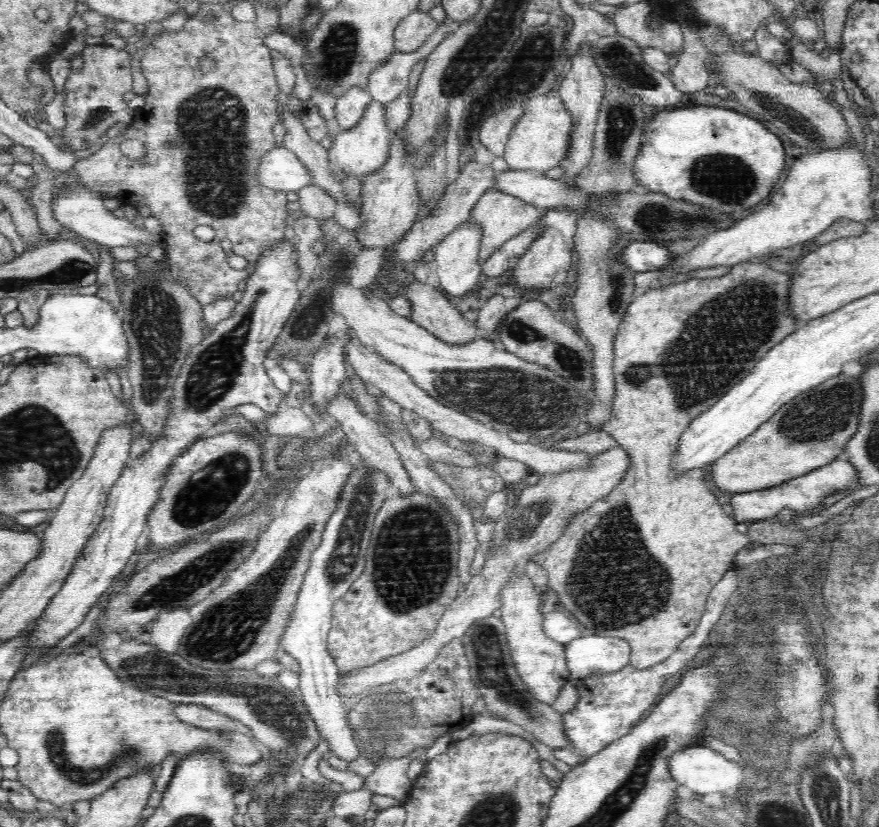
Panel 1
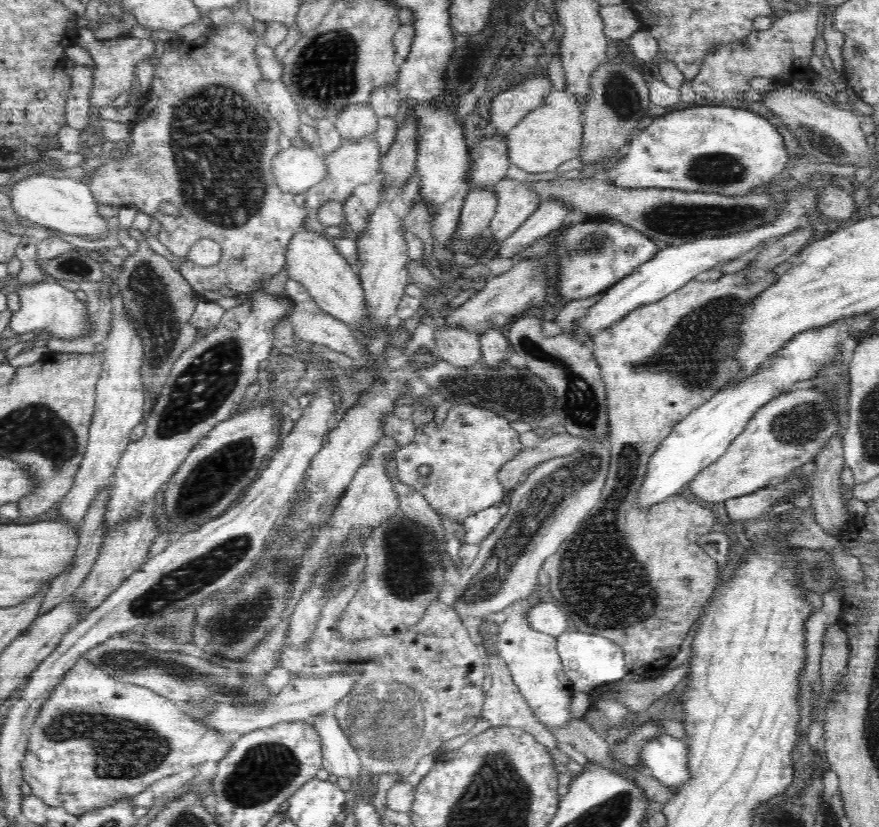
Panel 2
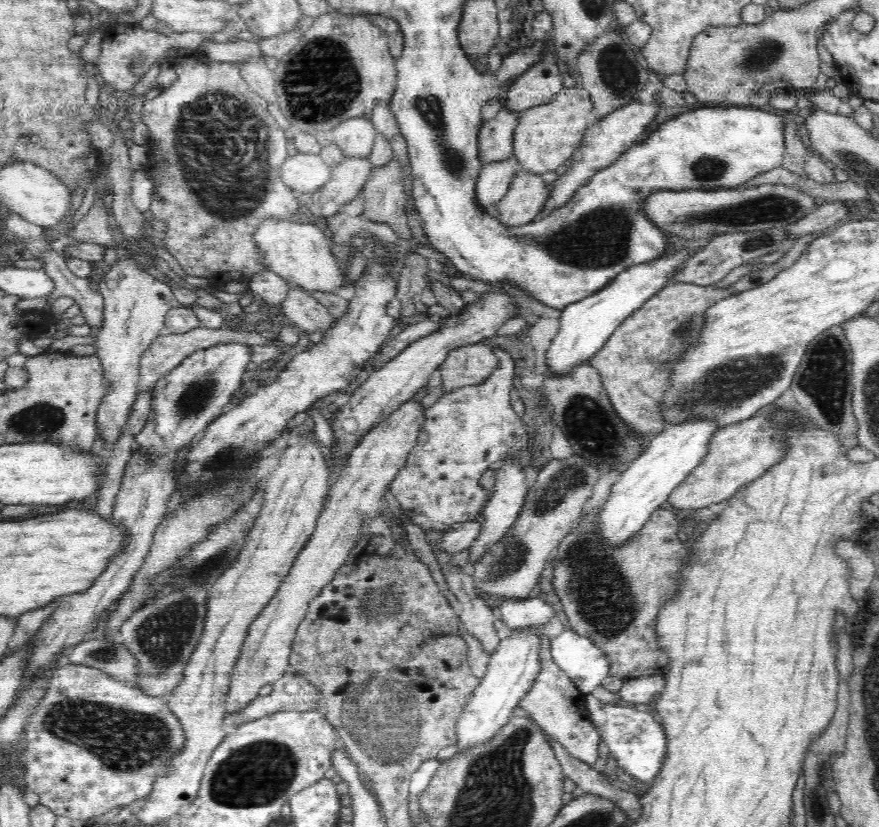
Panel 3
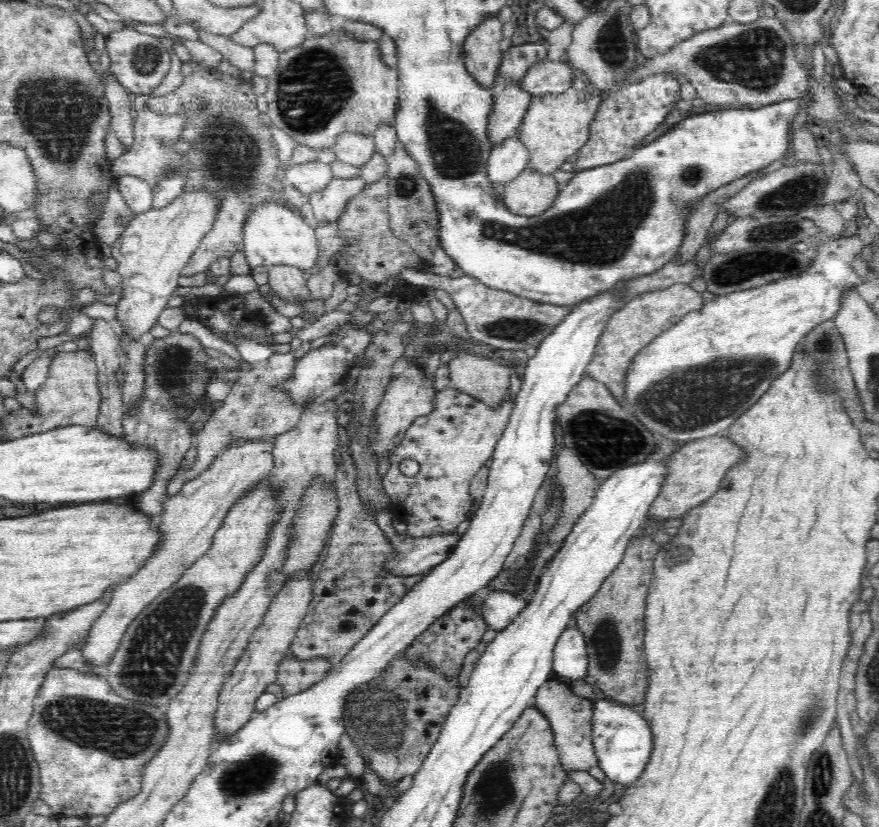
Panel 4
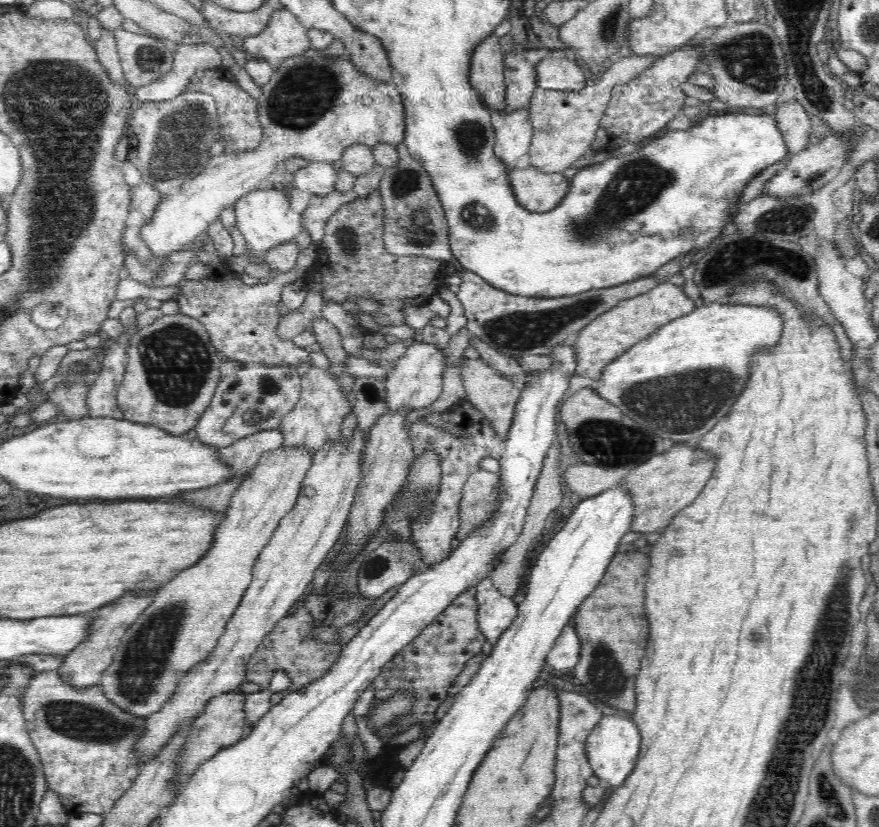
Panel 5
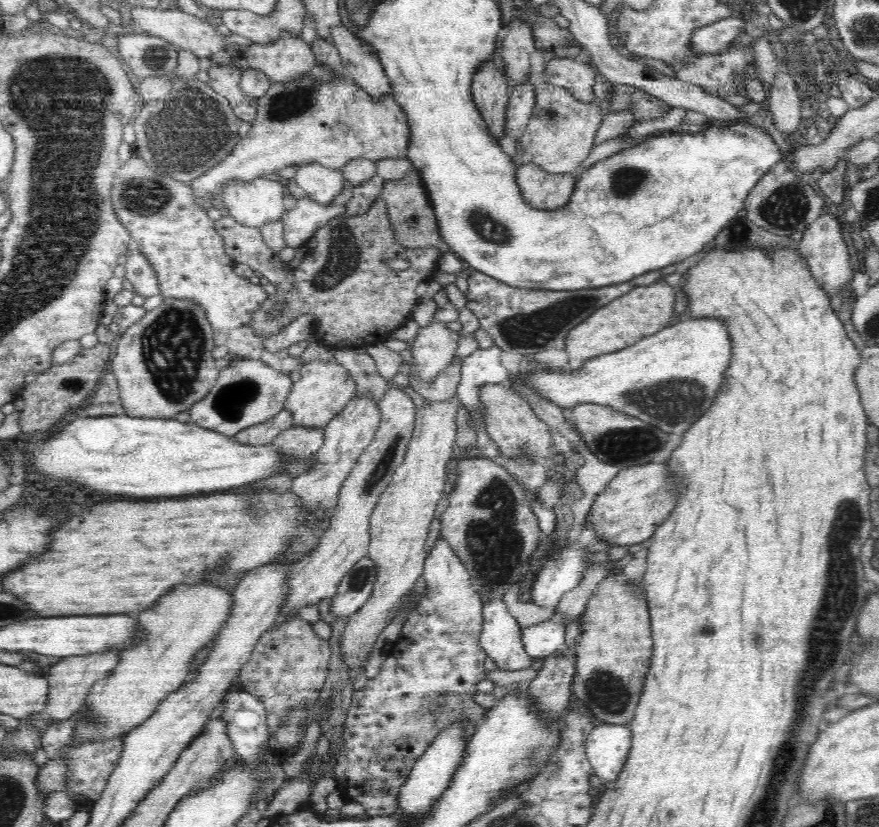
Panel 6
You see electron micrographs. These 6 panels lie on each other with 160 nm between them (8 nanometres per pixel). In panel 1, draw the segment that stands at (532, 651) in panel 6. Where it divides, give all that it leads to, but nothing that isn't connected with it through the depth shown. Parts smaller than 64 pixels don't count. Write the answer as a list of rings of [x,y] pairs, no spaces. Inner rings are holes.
[[[586,632],[565,645],[564,654],[570,679],[577,683],[598,673],[611,673],[630,662],[631,648],[622,638],[605,637]]]

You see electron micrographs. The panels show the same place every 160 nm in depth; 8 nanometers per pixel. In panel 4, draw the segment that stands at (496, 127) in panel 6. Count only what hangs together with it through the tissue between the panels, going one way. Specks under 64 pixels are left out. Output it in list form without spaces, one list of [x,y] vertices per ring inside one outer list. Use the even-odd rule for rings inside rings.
[[[496,15],[482,19],[470,31],[463,44],[467,72],[486,90],[496,89],[501,66],[502,23]]]

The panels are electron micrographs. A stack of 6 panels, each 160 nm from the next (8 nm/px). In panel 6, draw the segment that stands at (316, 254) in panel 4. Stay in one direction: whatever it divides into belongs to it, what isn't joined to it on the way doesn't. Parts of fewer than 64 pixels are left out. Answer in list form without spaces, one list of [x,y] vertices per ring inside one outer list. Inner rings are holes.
[[[268,176],[254,179],[230,179],[224,181],[221,187],[221,196],[226,206],[225,212],[234,217],[238,224],[262,228],[262,224],[274,219],[283,219],[287,210],[284,205],[284,185],[282,182],[272,181]]]

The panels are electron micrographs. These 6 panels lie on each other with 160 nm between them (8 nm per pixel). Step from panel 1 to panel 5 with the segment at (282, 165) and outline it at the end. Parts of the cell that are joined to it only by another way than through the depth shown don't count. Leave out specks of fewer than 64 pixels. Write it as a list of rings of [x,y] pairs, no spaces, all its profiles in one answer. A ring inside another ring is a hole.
[[[309,161],[309,163],[293,174],[293,186],[298,190],[309,191],[312,195],[326,197],[331,192],[336,191],[337,171],[331,162]]]

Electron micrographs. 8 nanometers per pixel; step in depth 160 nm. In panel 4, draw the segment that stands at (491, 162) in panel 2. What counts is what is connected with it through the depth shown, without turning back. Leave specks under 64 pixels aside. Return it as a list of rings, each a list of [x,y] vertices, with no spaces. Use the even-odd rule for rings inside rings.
[[[511,82],[497,88],[493,93],[494,106],[490,113],[487,126],[487,137],[492,147],[502,144],[506,138],[512,138],[518,133],[518,128],[525,117],[526,111],[532,102],[533,97],[526,92],[520,82]]]

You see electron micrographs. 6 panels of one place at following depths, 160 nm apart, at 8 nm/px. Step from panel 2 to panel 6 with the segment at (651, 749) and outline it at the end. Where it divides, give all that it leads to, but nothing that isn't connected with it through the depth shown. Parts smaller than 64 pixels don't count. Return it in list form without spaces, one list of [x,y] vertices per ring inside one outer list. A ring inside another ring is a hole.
[[[601,723],[588,734],[585,754],[594,775],[607,785],[614,785],[626,765],[631,750],[632,733],[628,725]]]

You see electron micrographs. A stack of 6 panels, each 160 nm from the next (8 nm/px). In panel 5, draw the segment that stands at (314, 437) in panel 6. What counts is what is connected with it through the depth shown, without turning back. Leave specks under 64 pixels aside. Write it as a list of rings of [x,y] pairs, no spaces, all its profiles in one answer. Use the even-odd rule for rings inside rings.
[[[278,446],[262,454],[256,467],[250,469],[252,473],[239,483],[229,499],[226,522],[222,522],[222,530],[218,530],[218,538],[214,538],[214,550],[210,550],[210,554],[206,554],[206,558],[202,558],[198,566],[182,570],[182,574],[174,576],[162,590],[158,590],[154,602],[143,610],[121,638],[113,663],[103,672],[99,684],[103,696],[106,696],[111,704],[136,717],[148,717],[157,713],[174,694],[175,687],[186,673],[213,652],[226,623],[234,614],[251,582],[251,567],[254,566],[255,559],[270,543],[271,535],[278,528],[280,520],[294,508],[303,478],[306,478],[312,461],[313,453],[306,450],[305,446]]]

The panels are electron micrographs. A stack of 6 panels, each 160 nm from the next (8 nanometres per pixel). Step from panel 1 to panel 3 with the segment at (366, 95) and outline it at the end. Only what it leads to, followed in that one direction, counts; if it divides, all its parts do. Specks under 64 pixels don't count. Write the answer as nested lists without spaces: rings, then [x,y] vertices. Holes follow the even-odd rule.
[[[349,118],[335,126],[329,137],[344,156],[364,158],[372,152],[377,132],[371,119]]]

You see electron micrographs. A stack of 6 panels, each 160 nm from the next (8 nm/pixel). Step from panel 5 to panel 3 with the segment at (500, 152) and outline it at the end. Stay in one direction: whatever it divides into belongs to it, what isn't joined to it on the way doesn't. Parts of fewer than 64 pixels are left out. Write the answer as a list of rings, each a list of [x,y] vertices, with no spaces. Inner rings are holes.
[[[515,158],[498,160],[483,166],[476,183],[477,205],[484,211],[494,212],[496,205],[508,192],[513,176],[520,170],[520,164]]]

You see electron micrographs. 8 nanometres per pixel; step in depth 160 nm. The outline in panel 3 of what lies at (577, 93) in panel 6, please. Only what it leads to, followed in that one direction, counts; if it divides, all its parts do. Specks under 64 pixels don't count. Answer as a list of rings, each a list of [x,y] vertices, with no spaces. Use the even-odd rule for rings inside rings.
[[[553,57],[540,61],[512,82],[505,97],[505,106],[521,113],[533,106],[546,104],[564,88],[563,73]]]

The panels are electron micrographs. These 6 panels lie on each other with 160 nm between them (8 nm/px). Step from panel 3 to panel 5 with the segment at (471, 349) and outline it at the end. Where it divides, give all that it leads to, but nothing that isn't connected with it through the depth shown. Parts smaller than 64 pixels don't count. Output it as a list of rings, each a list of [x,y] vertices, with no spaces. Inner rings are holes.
[[[466,359],[461,364],[461,379],[466,389],[467,399],[482,415],[490,428],[505,440],[513,426],[520,400],[521,388],[515,387],[510,379],[498,374],[484,359]]]

